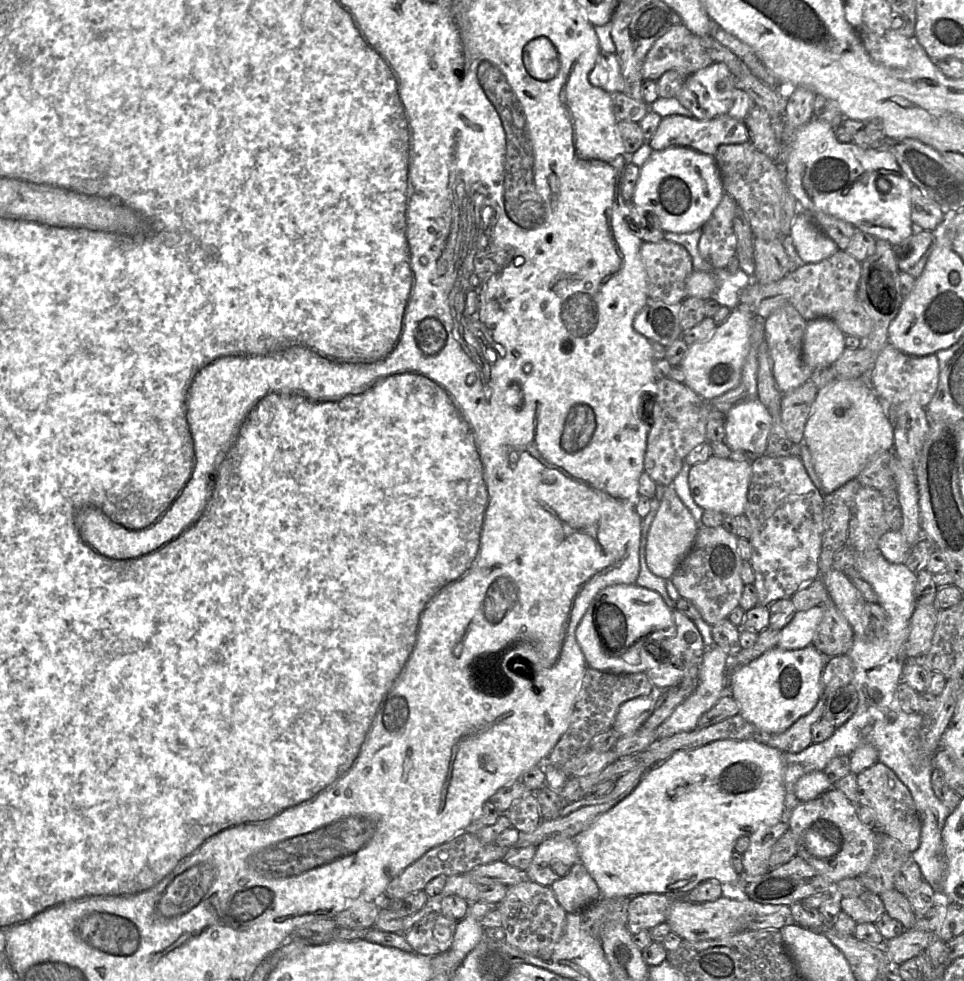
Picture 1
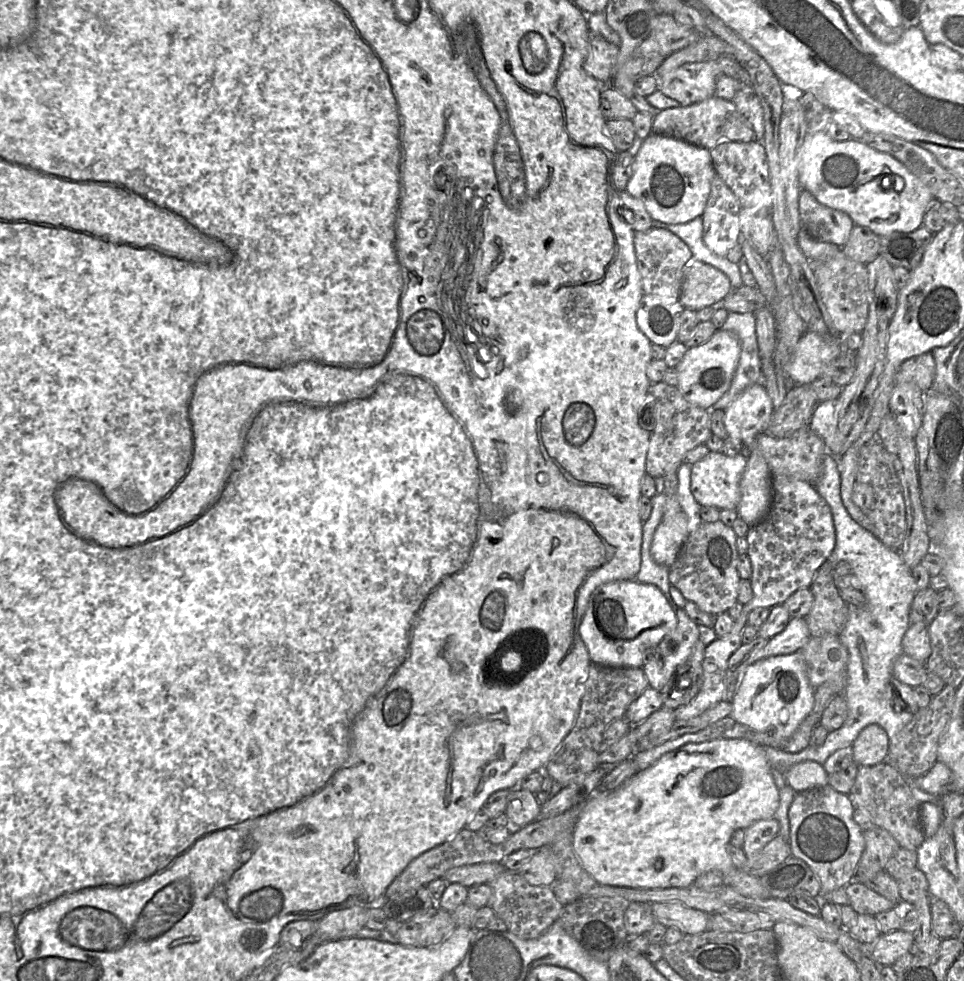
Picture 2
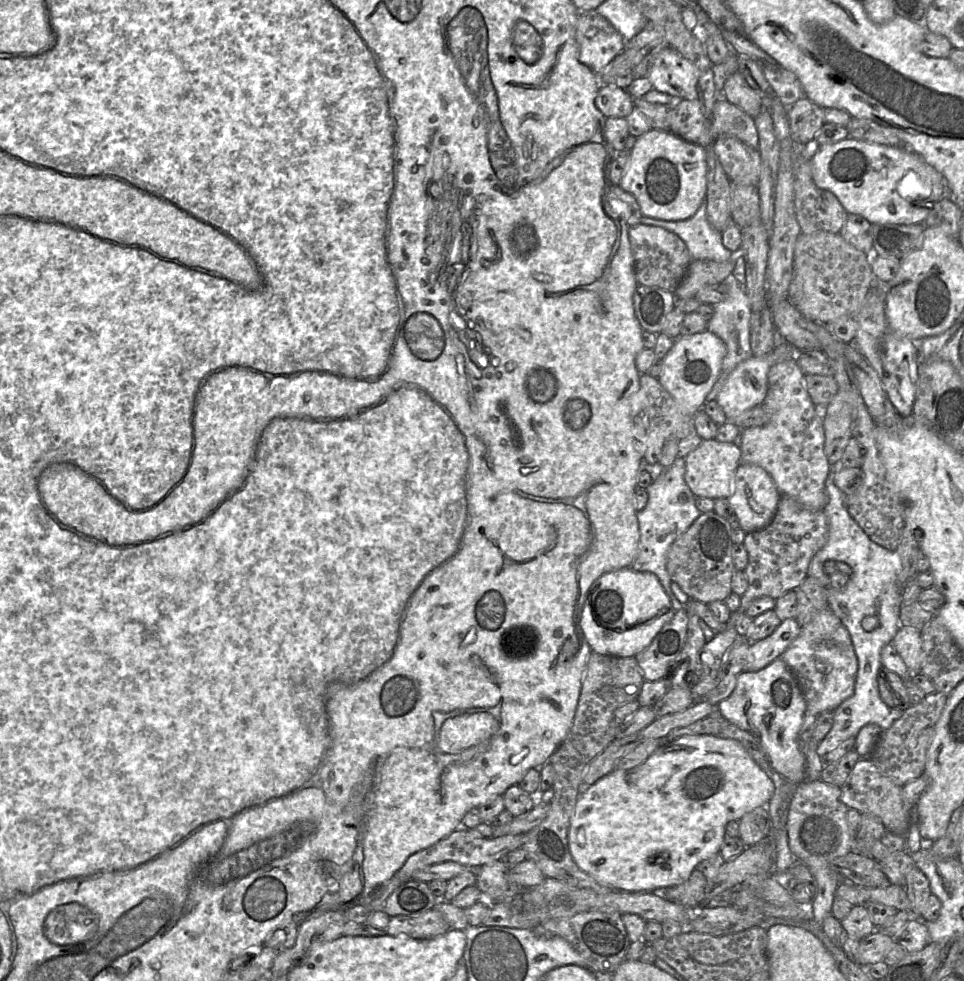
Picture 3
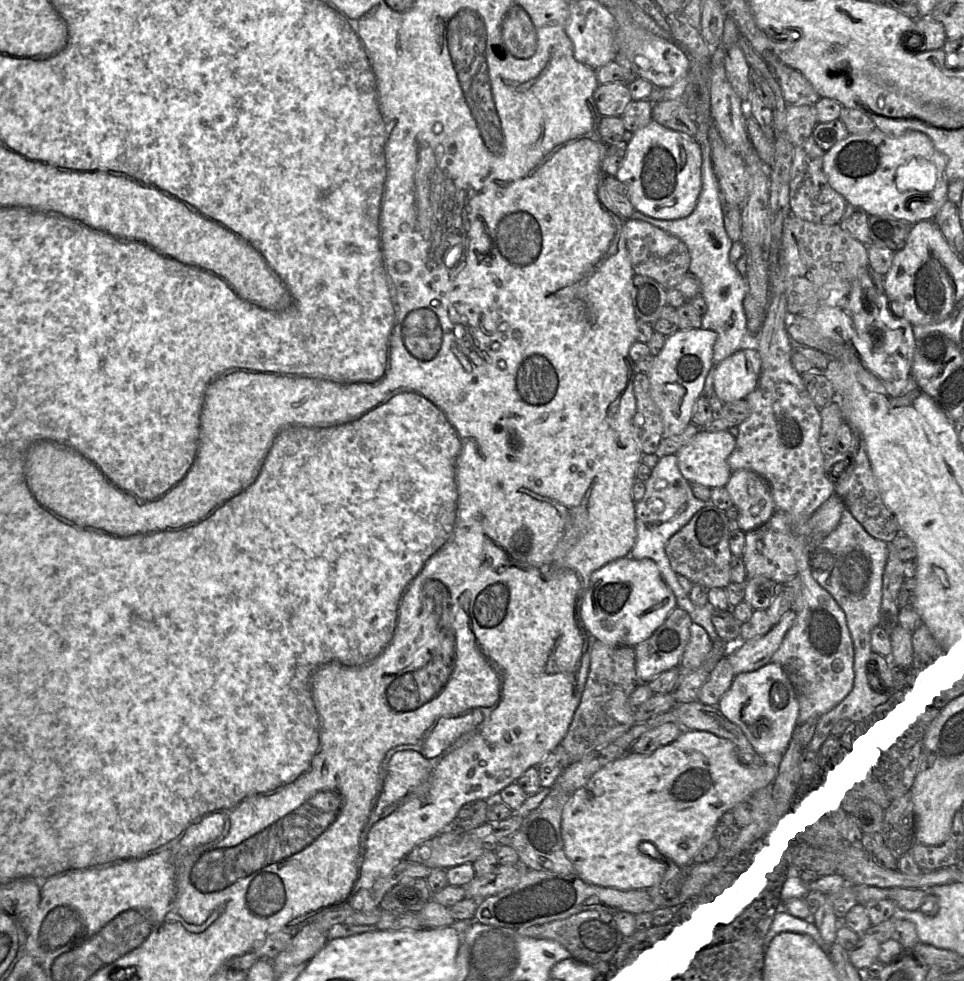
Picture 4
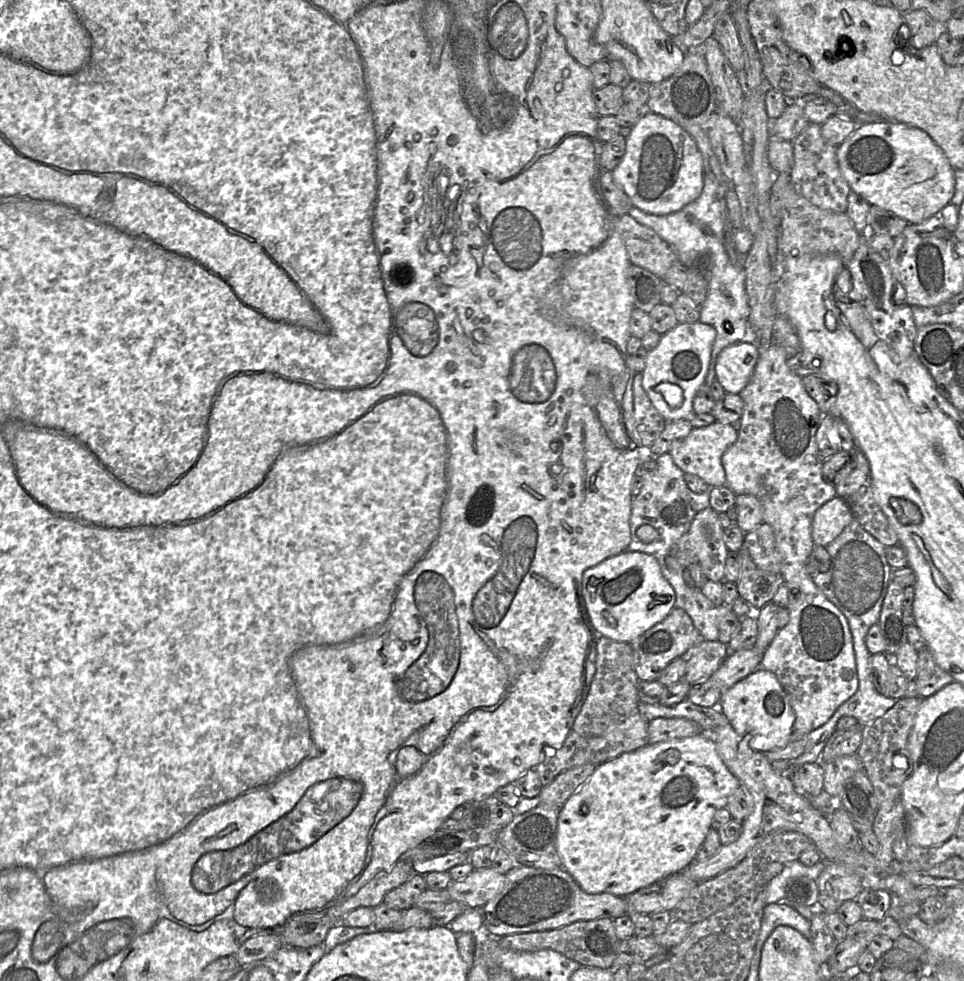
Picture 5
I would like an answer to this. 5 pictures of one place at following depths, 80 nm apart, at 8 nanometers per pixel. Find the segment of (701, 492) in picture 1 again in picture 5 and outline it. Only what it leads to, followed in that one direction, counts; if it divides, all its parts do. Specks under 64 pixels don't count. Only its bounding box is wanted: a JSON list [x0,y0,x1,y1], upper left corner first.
[669,421,738,487]

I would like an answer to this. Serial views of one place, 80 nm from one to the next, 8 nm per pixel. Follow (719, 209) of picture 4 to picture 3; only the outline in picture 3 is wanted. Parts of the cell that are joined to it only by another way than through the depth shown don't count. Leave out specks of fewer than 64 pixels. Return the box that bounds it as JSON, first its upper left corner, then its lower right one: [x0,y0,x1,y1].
[640,199,753,401]

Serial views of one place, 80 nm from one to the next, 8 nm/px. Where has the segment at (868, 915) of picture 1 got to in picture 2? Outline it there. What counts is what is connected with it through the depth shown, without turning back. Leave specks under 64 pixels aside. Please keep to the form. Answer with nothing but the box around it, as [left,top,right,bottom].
[845,883,896,914]

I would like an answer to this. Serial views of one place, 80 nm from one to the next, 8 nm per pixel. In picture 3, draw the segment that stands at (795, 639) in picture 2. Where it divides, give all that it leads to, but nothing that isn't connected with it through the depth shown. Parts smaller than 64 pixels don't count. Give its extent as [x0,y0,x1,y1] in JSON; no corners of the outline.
[745,618,802,671]

